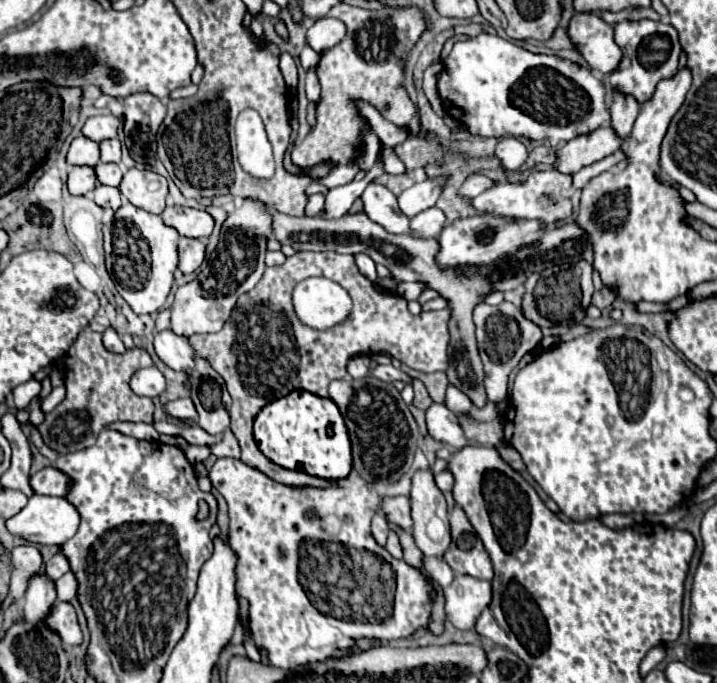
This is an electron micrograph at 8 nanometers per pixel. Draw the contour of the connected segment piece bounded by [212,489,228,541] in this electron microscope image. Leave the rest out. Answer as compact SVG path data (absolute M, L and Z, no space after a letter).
M212 489L212 495L218 499L218 527L220 527L220 533L224 535L222 539L226 541L228 539L228 505L216 489Z

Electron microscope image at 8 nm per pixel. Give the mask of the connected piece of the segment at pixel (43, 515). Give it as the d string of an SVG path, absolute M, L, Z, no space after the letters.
M32 495L24 511L14 515L6 521L10 533L24 537L28 543L42 543L42 545L64 545L72 539L80 527L80 513L78 509L64 497L46 497L46 495Z

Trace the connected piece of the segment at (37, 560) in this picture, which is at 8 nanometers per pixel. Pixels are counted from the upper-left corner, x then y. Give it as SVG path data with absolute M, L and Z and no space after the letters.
M34 545L18 546L18 550L15 552L17 551L18 553L12 553L14 571L12 571L12 581L10 581L10 593L6 599L8 605L12 605L24 597L30 575L40 571L40 567L42 567L42 555Z

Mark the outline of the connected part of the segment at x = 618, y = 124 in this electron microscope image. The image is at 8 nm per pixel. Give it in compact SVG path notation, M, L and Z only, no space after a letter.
M612 91L612 95L610 95L612 127L622 139L626 139L630 135L638 113L640 113L640 105L632 95L622 95L620 91Z

